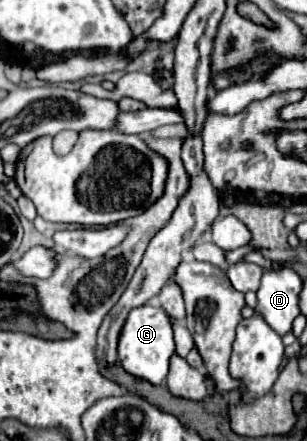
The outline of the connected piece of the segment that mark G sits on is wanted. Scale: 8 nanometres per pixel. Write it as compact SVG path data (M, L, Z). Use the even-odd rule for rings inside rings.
M142 305L130 311L126 325L120 333L118 343L118 363L138 379L146 379L154 385L162 385L166 381L166 373L170 367L170 357L174 355L174 329L172 317L154 305Z

